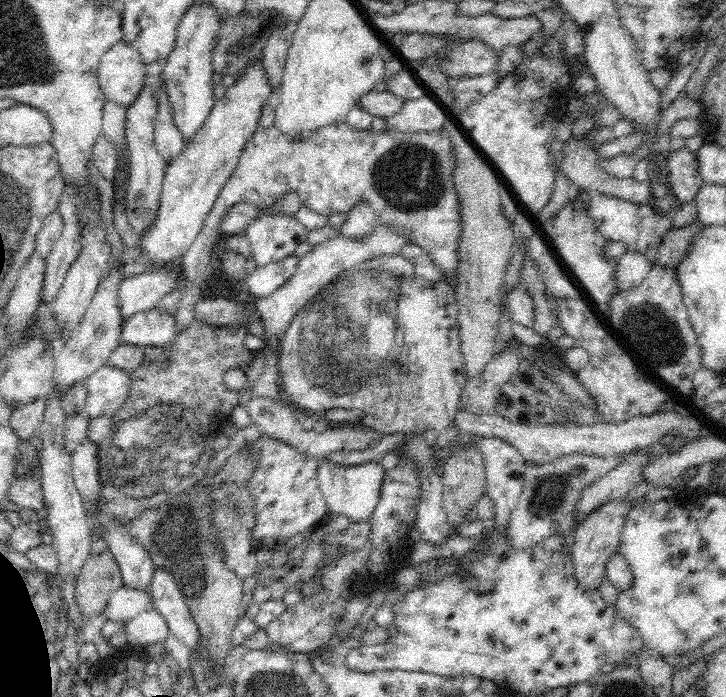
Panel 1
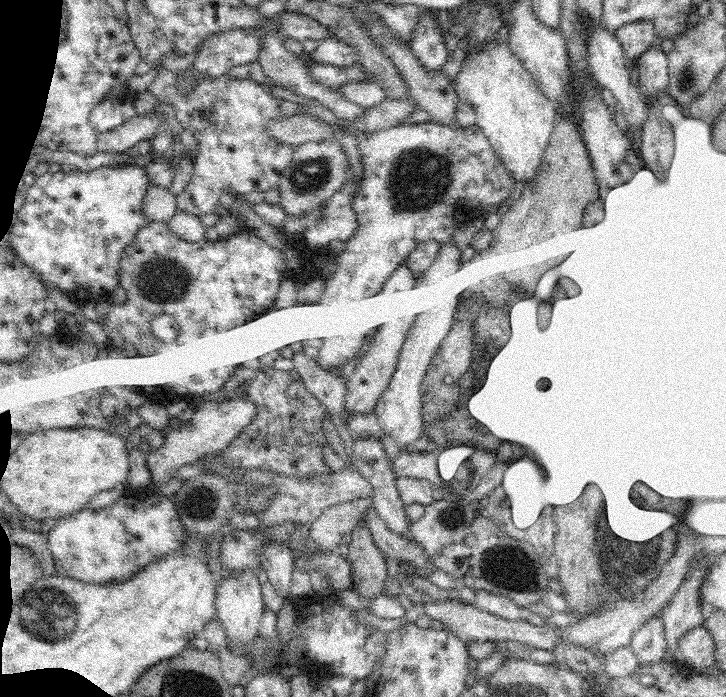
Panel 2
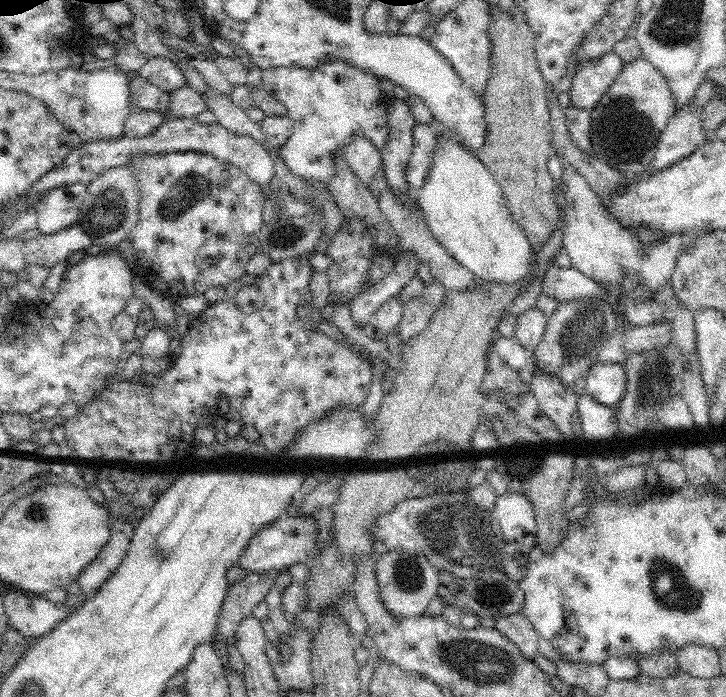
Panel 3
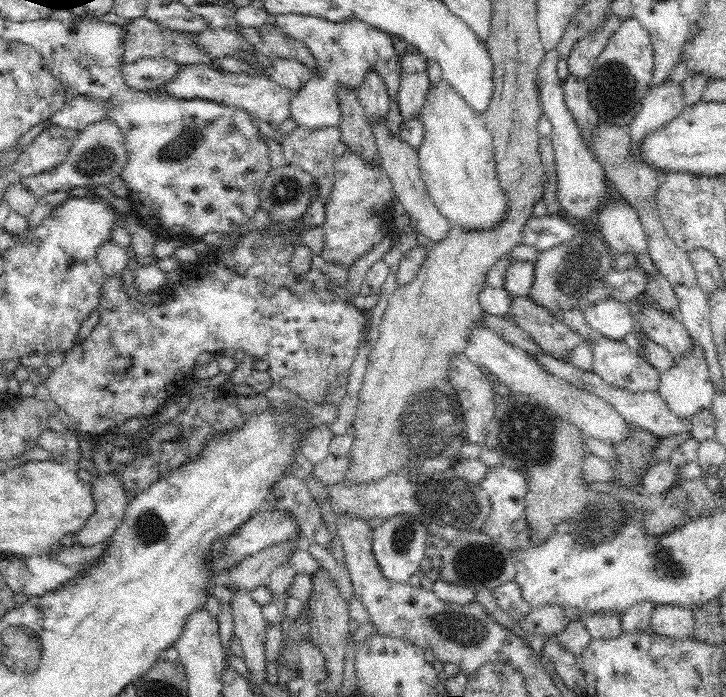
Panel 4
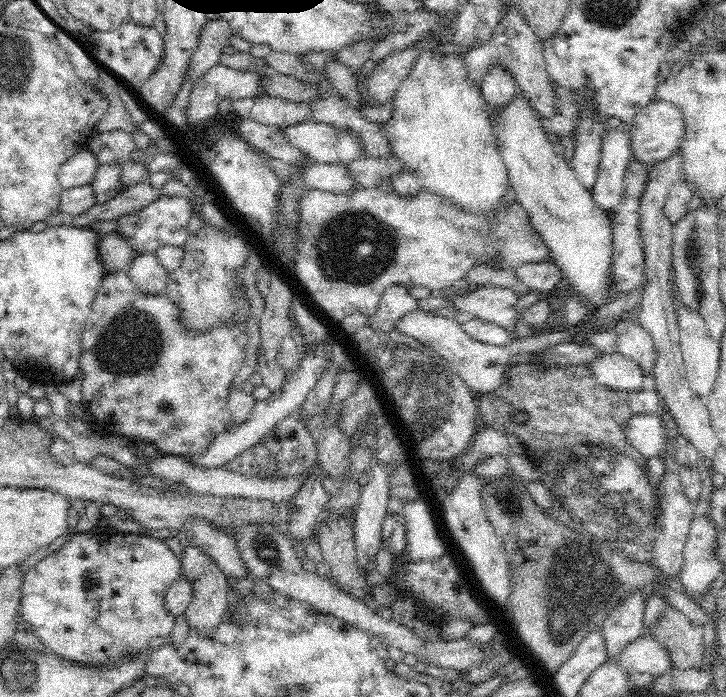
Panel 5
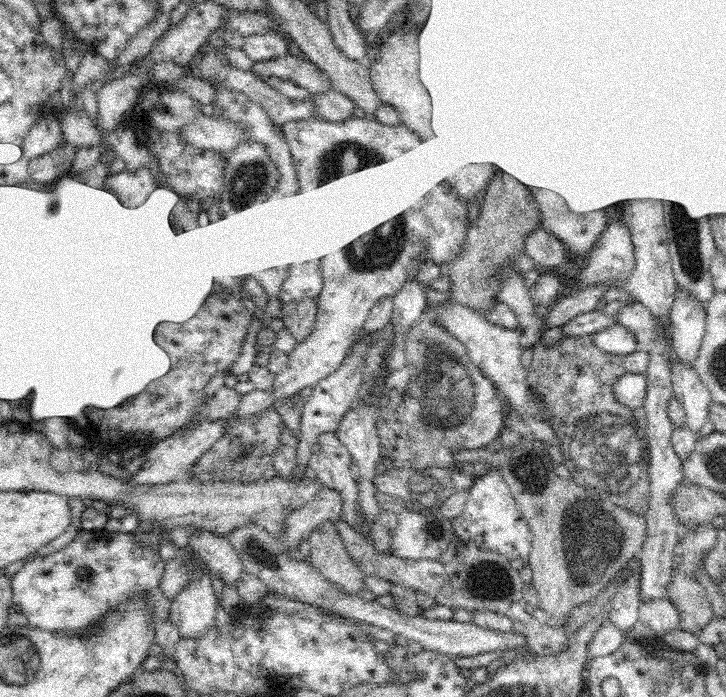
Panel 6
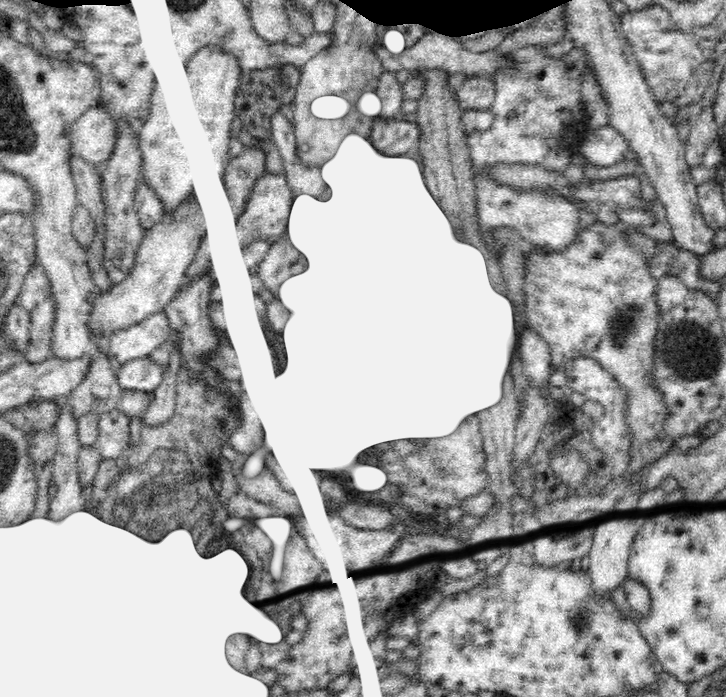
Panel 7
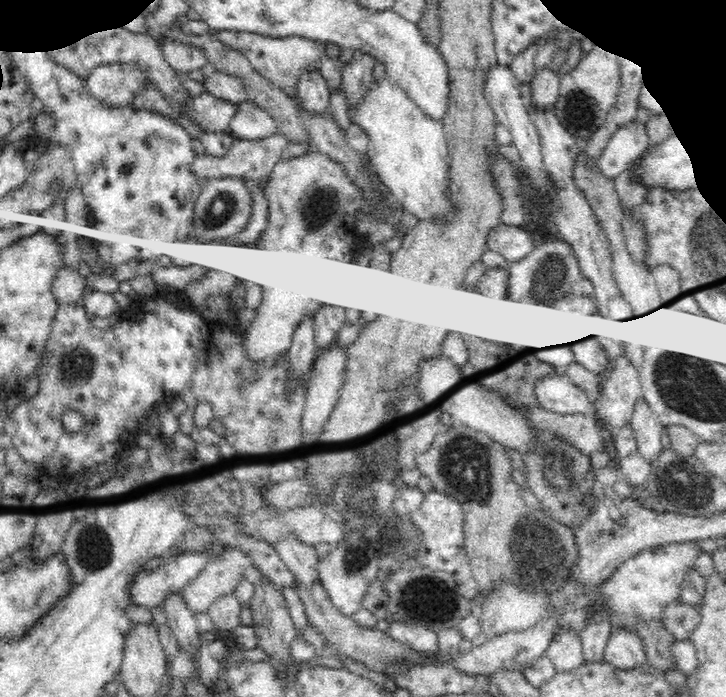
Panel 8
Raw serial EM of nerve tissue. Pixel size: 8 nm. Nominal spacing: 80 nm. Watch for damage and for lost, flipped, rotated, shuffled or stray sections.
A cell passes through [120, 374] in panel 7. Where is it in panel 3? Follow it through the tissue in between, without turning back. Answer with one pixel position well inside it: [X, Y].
[607, 384]

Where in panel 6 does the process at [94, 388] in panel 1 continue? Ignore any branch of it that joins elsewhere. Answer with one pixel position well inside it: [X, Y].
[631, 389]

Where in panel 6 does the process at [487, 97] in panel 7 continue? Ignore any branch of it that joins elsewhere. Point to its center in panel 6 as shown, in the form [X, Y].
[260, 47]

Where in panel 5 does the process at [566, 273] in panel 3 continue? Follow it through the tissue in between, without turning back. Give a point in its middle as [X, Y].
[542, 277]

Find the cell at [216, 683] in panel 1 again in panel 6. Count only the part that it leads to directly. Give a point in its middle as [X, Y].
[579, 545]

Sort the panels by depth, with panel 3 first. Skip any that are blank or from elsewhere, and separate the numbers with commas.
3, 4, 8, 2, 6, 5, 1, 7

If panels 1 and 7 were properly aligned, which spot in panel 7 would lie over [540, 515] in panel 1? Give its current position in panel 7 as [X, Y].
[555, 544]

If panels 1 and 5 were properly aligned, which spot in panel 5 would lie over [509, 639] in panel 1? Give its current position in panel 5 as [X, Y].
[282, 666]

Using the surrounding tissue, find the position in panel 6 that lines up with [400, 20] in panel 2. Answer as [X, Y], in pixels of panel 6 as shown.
[319, 15]

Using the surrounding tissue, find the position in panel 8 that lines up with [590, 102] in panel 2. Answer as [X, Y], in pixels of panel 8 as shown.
[482, 129]

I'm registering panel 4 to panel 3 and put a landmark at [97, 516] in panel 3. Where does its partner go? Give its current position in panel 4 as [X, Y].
[86, 491]

